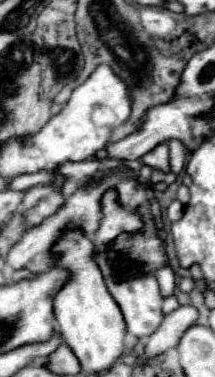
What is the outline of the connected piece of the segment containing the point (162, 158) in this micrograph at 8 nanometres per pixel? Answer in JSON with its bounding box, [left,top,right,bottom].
[142,144,170,172]

